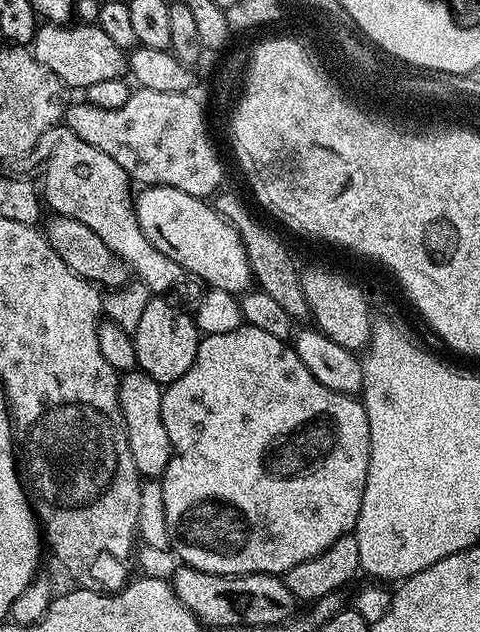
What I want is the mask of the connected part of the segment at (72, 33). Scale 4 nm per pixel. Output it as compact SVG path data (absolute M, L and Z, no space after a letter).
M39 23L34 29L32 51L36 62L48 66L70 90L85 90L95 82L104 82L108 78L120 80L128 72L127 53L120 46L116 46L116 42L110 41L108 34L104 34L104 30L100 30L97 24Z

